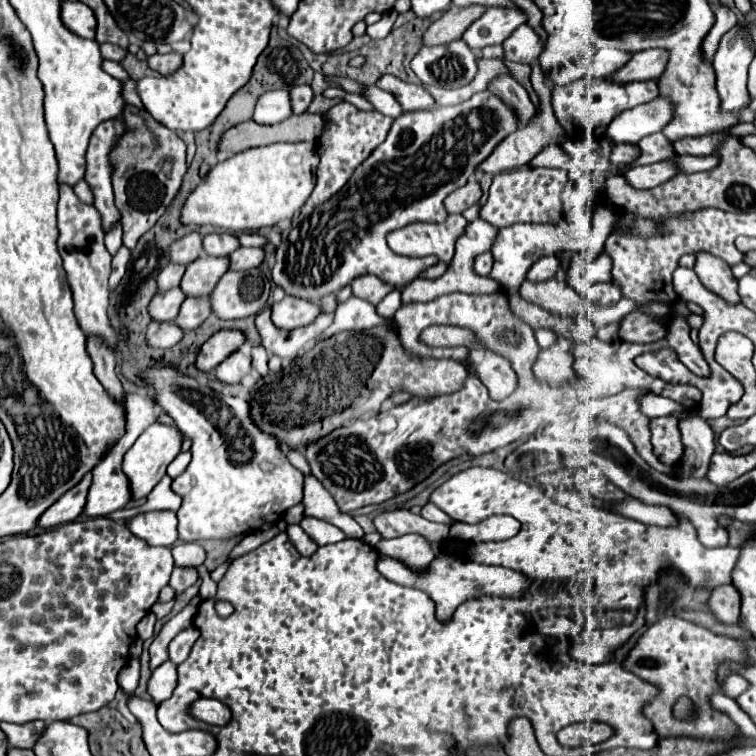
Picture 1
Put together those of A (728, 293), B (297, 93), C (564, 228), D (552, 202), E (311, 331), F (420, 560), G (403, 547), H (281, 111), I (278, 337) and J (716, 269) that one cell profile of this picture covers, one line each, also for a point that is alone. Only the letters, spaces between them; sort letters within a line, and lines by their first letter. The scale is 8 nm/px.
A J
B
C
D
E I
F G
H

